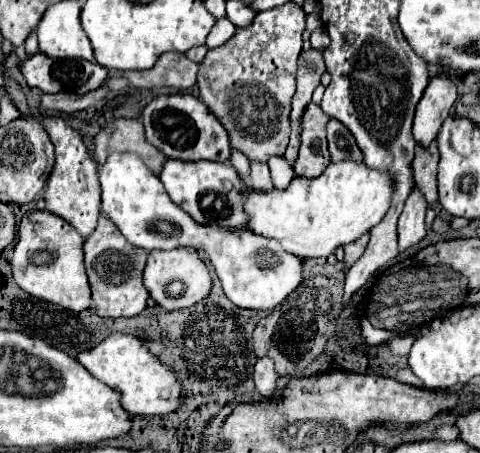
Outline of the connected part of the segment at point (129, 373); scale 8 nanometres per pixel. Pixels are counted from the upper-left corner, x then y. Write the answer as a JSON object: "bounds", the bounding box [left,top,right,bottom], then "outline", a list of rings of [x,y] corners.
{"bounds":[78,333,182,415],"outline":[[[112,333],[94,349],[80,351],[78,363],[84,365],[96,379],[120,393],[120,403],[130,415],[160,415],[180,409],[182,389],[176,375],[164,367],[144,345],[142,339],[126,333]]]}

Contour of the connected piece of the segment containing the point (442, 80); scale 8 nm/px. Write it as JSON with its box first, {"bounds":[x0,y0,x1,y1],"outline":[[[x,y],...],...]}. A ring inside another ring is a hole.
{"bounds":[414,75,456,147],"outline":[[[434,75],[430,79],[414,117],[414,139],[418,143],[428,147],[428,143],[438,135],[444,119],[450,115],[456,97],[456,85],[448,75]]]}

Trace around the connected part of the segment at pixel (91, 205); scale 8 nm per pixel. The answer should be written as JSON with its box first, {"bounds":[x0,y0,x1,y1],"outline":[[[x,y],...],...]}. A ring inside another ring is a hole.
{"bounds":[42,117,100,239],"outline":[[[42,117],[42,125],[56,147],[56,165],[48,177],[44,191],[46,209],[68,221],[86,239],[94,231],[96,219],[100,215],[100,183],[96,163],[92,161],[92,153],[86,147],[82,135],[72,129],[62,117]]]}

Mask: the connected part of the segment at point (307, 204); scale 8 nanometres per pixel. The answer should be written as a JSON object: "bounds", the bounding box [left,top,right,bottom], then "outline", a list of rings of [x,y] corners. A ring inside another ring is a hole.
{"bounds":[242,161,392,257],"outline":[[[340,161],[340,163],[330,163],[320,177],[308,179],[308,177],[294,177],[286,189],[272,189],[272,191],[260,191],[246,187],[242,191],[244,199],[244,213],[248,215],[246,227],[254,231],[256,235],[270,237],[280,241],[280,245],[300,257],[328,257],[334,253],[336,247],[342,247],[346,243],[352,243],[366,231],[370,231],[376,223],[382,221],[384,213],[388,211],[390,197],[392,197],[392,179],[388,173],[380,173],[374,169],[368,169],[364,163],[352,163],[352,161]]]}

